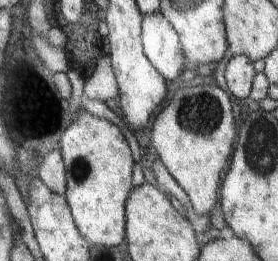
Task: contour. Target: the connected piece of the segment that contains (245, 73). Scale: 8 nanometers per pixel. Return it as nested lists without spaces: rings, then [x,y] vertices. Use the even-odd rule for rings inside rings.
[[[231,57],[225,69],[225,83],[229,89],[229,95],[237,99],[245,99],[251,93],[253,85],[253,61],[247,57]]]

